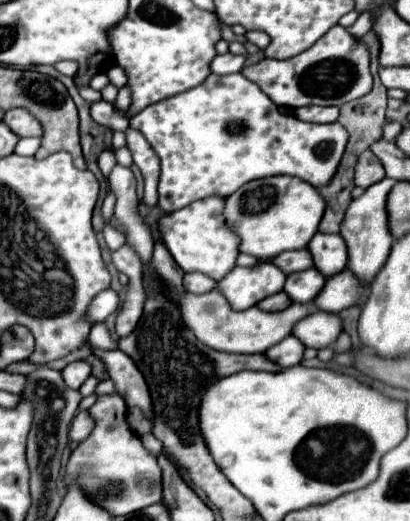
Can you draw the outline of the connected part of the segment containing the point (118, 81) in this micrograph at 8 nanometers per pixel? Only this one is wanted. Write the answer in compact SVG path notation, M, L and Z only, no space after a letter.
M116 63L106 69L106 75L108 75L110 83L114 83L118 89L128 83L128 81L126 81L126 75L124 75L124 71L122 71L122 67L116 67Z

